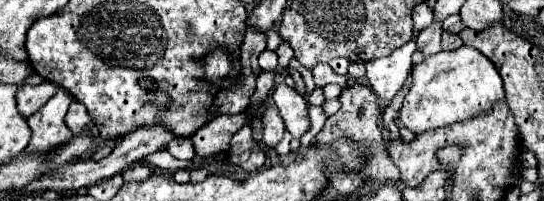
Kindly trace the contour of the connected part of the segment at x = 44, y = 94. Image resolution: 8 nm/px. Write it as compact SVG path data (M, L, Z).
M47 81L41 85L21 85L17 91L17 109L21 117L27 119L37 113L37 109L41 109L41 105L45 105L53 93L57 93L57 85Z

